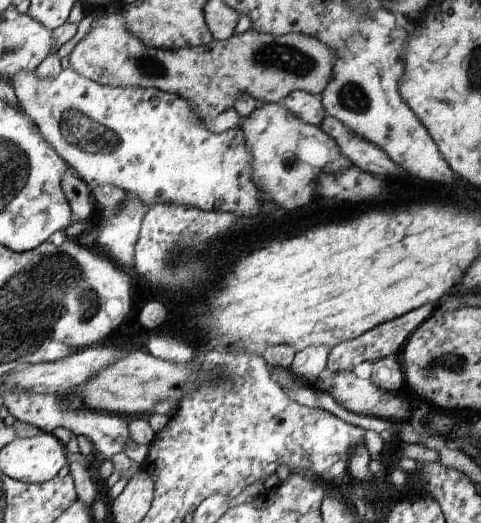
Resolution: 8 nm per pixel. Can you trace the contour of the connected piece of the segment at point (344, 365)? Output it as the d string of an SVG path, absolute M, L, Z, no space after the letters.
M428 303L418 309L414 309L401 317L382 323L363 335L355 339L340 343L330 349L330 355L327 359L327 371L331 373L342 373L342 371L353 371L354 368L365 361L374 361L374 359L386 358L387 355L399 354L404 347L410 335L424 322L430 318L435 306Z

